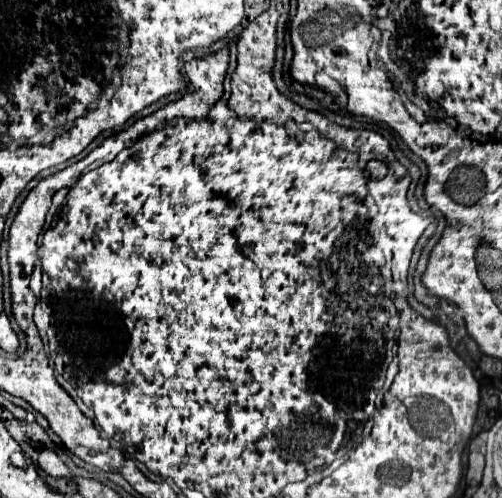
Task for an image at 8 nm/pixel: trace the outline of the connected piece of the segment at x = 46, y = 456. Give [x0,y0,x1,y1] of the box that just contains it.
[37,451,71,477]

